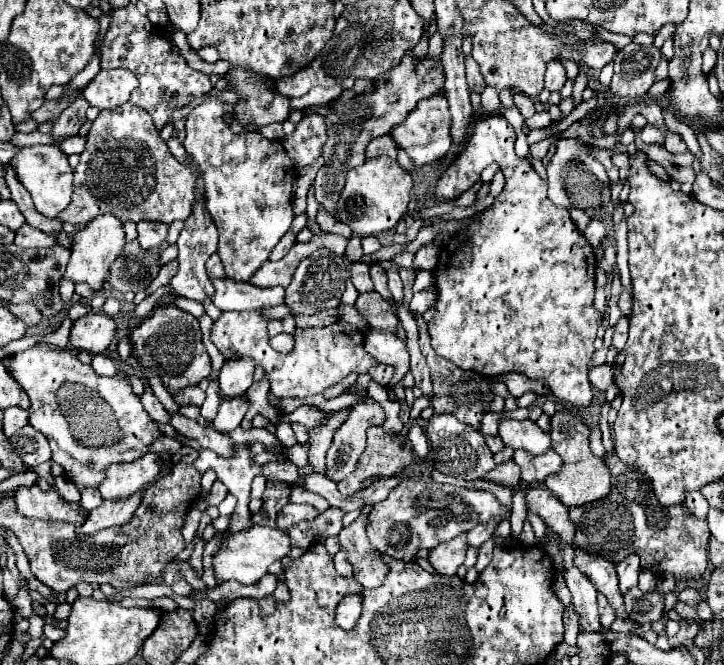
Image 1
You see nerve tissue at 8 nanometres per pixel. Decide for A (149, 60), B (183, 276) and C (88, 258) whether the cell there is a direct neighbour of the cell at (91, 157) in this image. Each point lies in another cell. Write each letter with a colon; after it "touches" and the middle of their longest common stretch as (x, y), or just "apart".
A: touches (147, 112)
B: touches (191, 211)
C: touches (106, 212)

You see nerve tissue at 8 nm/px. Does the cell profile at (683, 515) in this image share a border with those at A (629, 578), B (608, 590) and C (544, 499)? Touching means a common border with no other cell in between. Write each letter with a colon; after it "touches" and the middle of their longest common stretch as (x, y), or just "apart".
A: touches (628, 555)
B: touches (596, 554)
C: touches (574, 526)

